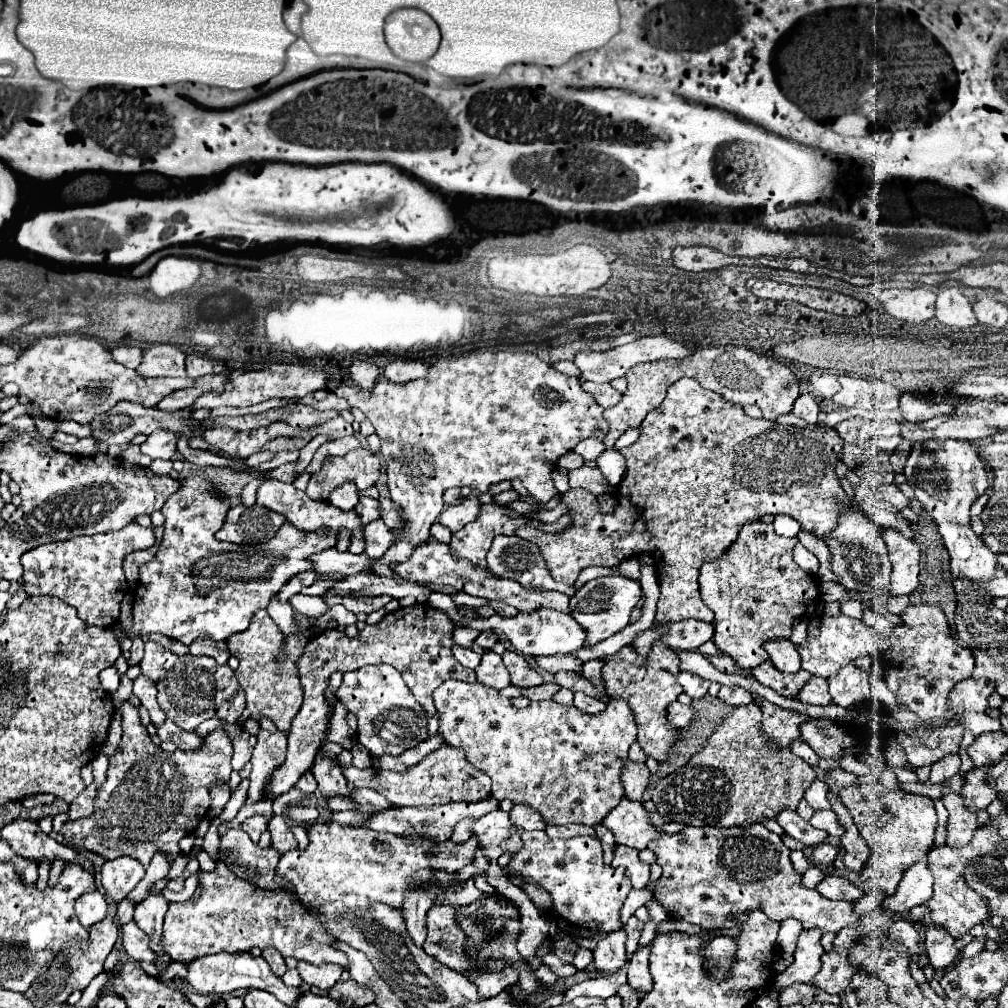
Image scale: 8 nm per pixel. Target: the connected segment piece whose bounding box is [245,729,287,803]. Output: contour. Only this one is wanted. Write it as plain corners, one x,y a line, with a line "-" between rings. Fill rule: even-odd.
261,729
257,735
257,747
251,757
251,775
245,803
257,803
267,799
267,783
271,773
285,761
287,753
287,735
281,731
265,731

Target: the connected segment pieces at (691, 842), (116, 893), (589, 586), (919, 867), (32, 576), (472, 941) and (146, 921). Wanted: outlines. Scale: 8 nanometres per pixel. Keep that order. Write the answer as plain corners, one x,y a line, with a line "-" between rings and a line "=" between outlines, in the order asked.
763,825
731,829
685,827
677,835
653,839
647,847
657,855
657,863
663,867
653,897
673,919
683,919
703,929
729,929
737,925
731,915
759,909
773,921
793,917
803,923
803,931
797,937
795,963
775,977
779,989
793,983
807,983
807,979
819,971
819,955
823,953
819,941
823,933
837,933
851,923
859,923
859,915
853,915
851,903
823,899
815,889
801,885
801,875
789,859
791,851
779,835
=
119,857
113,861
105,861
101,867
101,883
105,889
105,897
113,899
115,903
123,901
127,893
137,887
143,875
145,867
139,867
135,859
=
607,575
599,579
591,579
585,583
571,599
571,615
573,619
583,625
587,633
585,647
591,647
607,637
619,633
623,627
629,625
629,613
641,599
641,585
635,579
627,579
623,575
=
921,859
919,863
915,863
915,867
909,867
909,871
905,871
895,895
883,901
879,915
887,911
889,913
909,911
917,905
927,903
931,899
931,887
933,887
933,875
927,869
927,859
=
131,523
121,531
111,531
95,537
75,537
63,543
47,543
27,551
21,557
23,581
27,595
55,595
73,605
87,625
113,627
119,621
121,601
129,589
123,573
125,555
149,549
155,543
153,529
=
491,893
487,899
459,907
457,921
467,937
467,943
463,945
463,955
467,959
477,959
483,945
503,933
507,919
521,917
519,909
513,907
509,899
503,903
499,897
501,893
=
149,895
135,909
135,923
147,933
149,947
157,955
155,965
159,965
161,971
171,963
171,957
161,947
161,937
163,937
163,929
161,927
163,927
163,915
165,915
167,907
169,905
167,905
165,897
161,897
161,895

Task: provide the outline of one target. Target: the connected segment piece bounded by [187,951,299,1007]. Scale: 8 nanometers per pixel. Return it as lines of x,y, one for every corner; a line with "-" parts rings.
219,953
219,955
205,955
203,959
195,959
187,963
189,975
187,983
199,993
199,995
223,995
223,993
233,993
233,991
247,991
247,989
263,989
273,993
277,999
287,1003
289,1007
295,1005
295,999
299,997
299,989
287,987
277,975
271,973
269,965
265,963
263,957
253,957
251,953

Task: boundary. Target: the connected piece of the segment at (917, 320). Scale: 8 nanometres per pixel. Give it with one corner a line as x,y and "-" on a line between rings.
885,289
879,295
885,311
905,323
923,325
933,317
935,293
931,289

